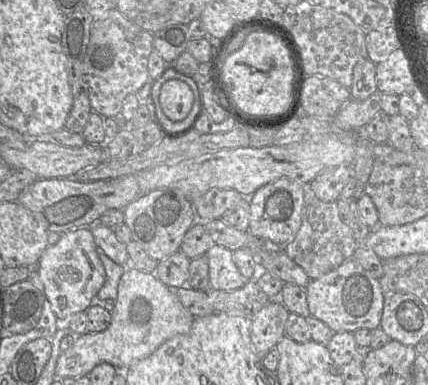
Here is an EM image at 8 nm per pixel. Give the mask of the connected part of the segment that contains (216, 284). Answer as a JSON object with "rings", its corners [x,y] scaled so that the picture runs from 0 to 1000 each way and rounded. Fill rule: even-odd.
{"rings":[[[500,631],[484,652],[481,665],[488,686],[493,751],[547,756],[579,732],[554,694],[540,647]]]}

